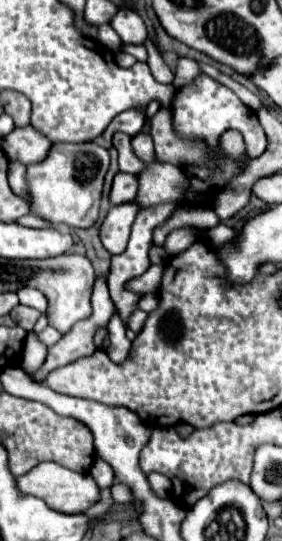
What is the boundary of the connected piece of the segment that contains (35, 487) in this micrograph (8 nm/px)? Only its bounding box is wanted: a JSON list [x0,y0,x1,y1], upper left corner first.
[16,462,100,514]

